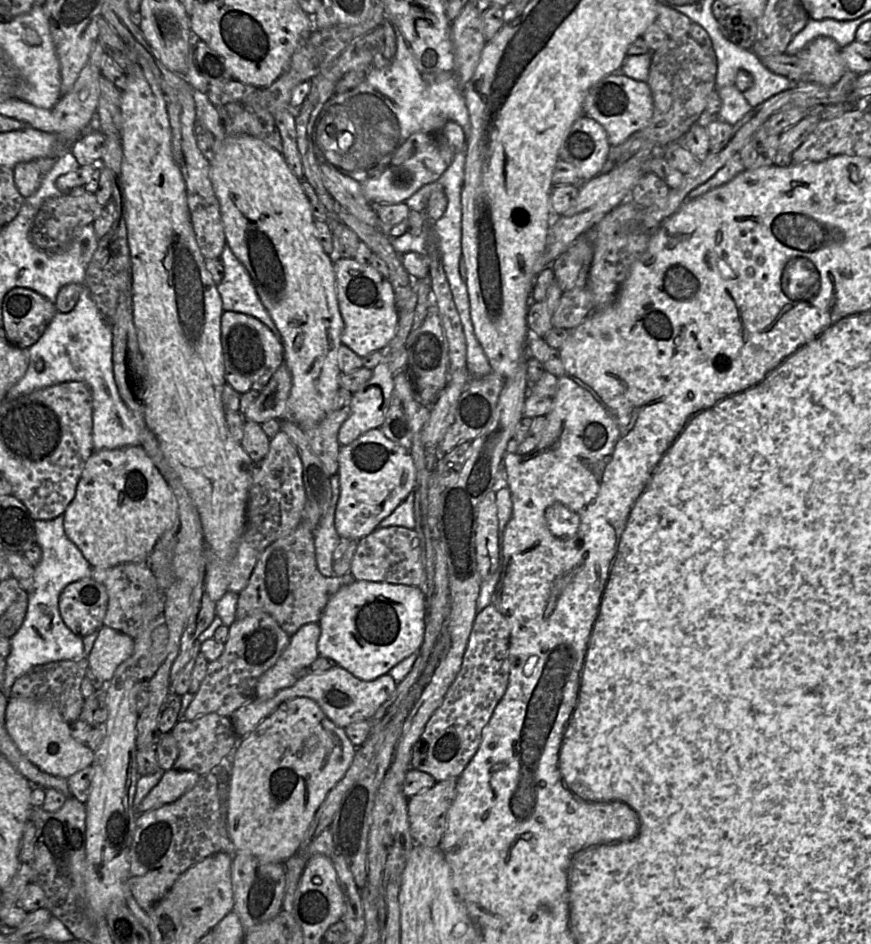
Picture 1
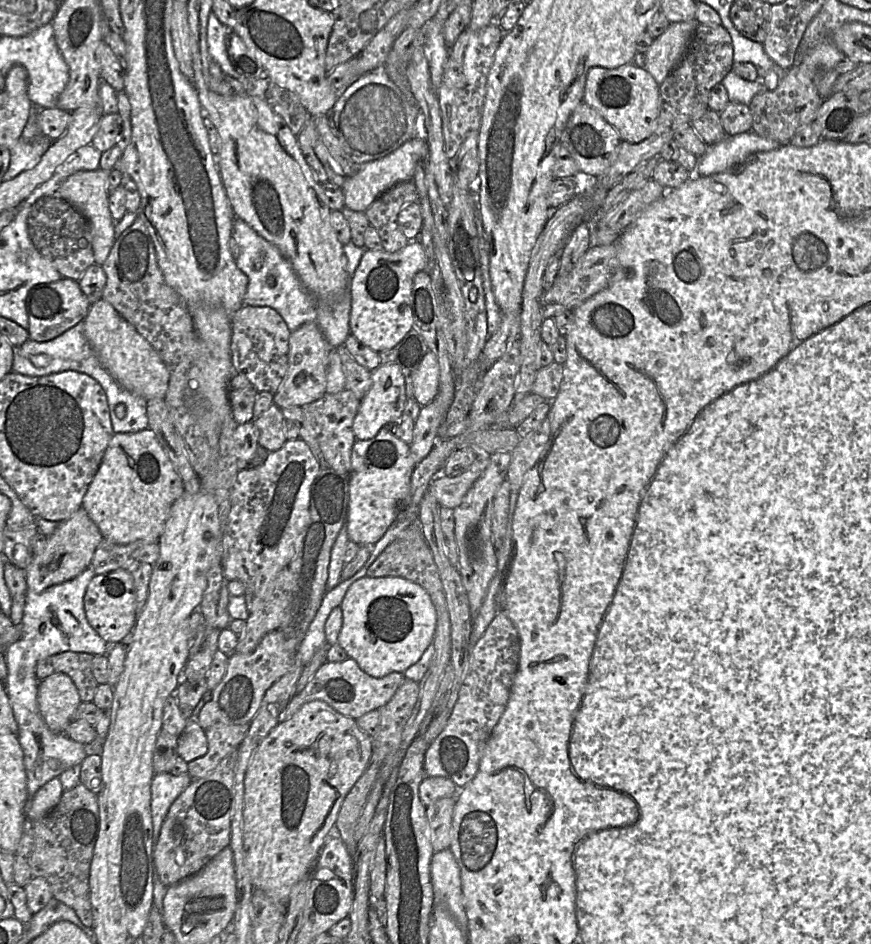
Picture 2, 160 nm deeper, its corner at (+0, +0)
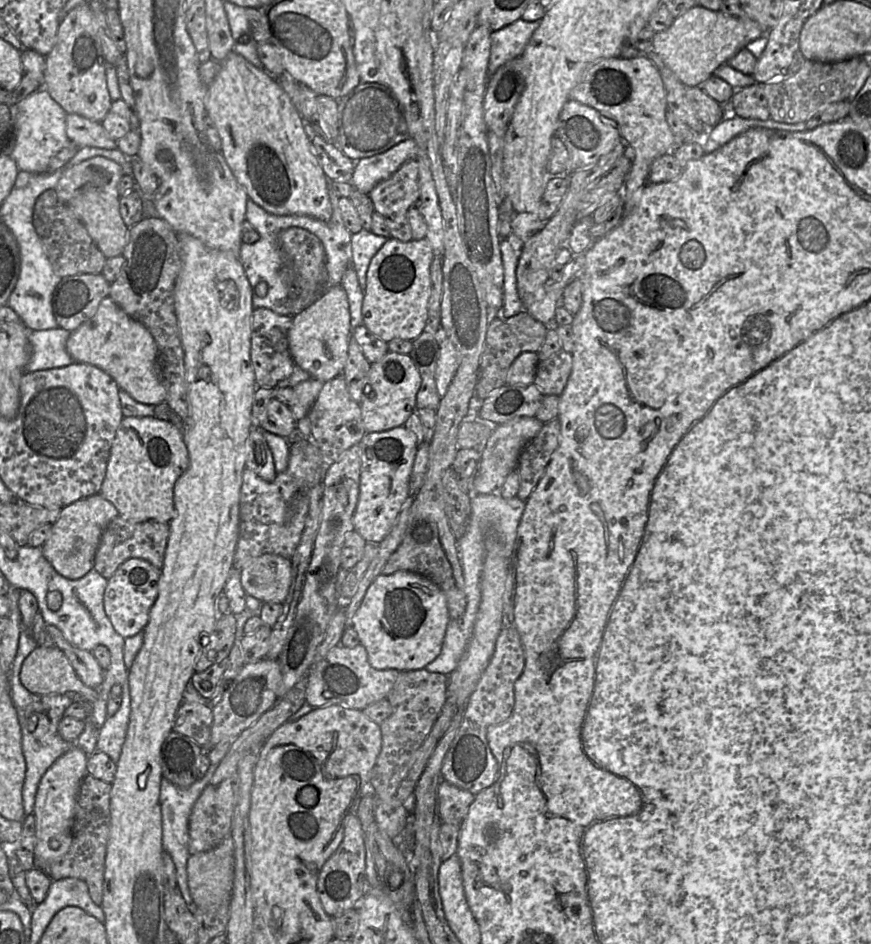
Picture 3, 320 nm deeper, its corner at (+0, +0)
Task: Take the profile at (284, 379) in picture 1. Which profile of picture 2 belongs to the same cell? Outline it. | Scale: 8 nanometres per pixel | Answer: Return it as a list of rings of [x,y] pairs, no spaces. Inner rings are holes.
[[[305,323],[290,332],[287,372],[274,393],[273,404],[281,409],[303,407],[320,399],[326,393],[326,368],[332,348],[316,323]]]

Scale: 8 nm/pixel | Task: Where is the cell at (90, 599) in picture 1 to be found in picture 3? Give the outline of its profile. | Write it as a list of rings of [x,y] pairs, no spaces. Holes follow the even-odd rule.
[[[131,558],[123,562],[108,579],[103,606],[114,629],[122,637],[127,638],[143,633],[149,621],[150,610],[158,595],[160,576],[161,568],[153,566],[144,559]]]

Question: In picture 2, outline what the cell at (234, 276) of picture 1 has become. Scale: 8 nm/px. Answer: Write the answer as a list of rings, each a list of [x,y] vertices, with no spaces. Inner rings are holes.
[[[235,218],[232,232],[233,256],[236,260],[237,267],[243,271],[249,278],[247,288],[242,298],[242,304],[256,307],[270,307],[277,311],[285,321],[288,329],[292,332],[305,323],[316,323],[326,340],[333,348],[342,346],[350,334],[350,311],[351,296],[348,288],[333,298],[320,298],[309,291],[302,285],[292,265],[280,253],[280,251],[271,243],[259,236],[245,221]],[[268,276],[275,276],[276,283],[269,286],[266,282]]]

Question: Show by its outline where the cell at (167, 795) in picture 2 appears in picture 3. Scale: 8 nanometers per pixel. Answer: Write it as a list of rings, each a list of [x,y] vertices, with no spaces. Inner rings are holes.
[[[211,765],[205,776],[186,789],[181,789],[163,778],[160,786],[160,806],[162,816],[162,845],[164,852],[168,853],[176,868],[176,882],[178,889],[188,904],[192,904],[187,884],[187,862],[189,853],[189,819],[193,806],[204,788],[210,783],[211,776],[217,765]]]

